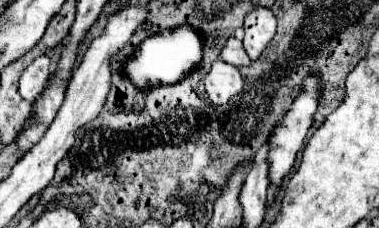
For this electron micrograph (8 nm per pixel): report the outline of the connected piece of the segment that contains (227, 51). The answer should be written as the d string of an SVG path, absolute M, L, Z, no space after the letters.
M229 37L229 39L225 41L219 57L221 57L225 63L231 63L231 65L235 65L235 67L239 67L239 69L251 63L251 59L247 57L241 41L235 39L235 37Z

